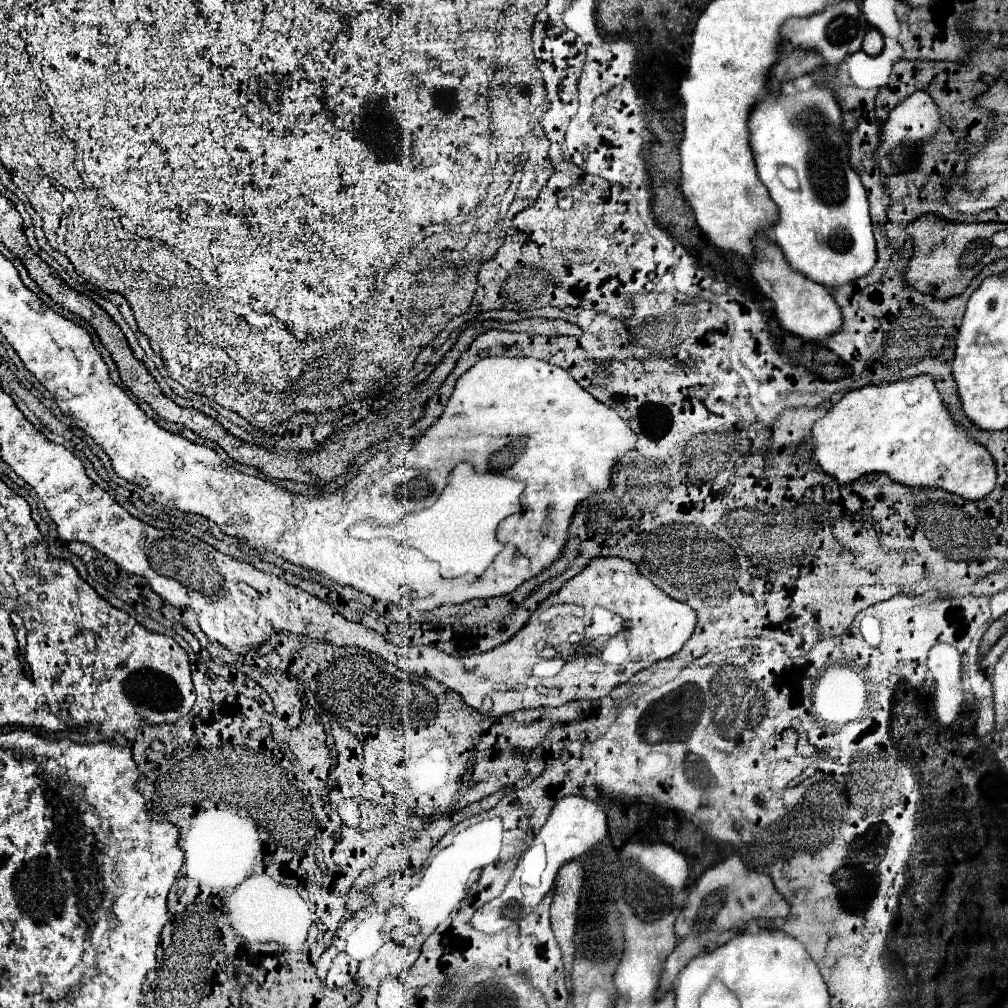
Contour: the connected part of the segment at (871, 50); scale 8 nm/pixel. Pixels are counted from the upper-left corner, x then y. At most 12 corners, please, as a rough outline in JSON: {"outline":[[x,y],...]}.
{"outline":[[869,28],[863,52],[877,56],[883,50],[881,34]]}

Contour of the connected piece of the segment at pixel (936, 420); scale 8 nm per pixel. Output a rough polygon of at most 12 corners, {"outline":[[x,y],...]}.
{"outline":[[929,376],[851,390],[813,424],[815,470],[973,502],[991,454]]}

